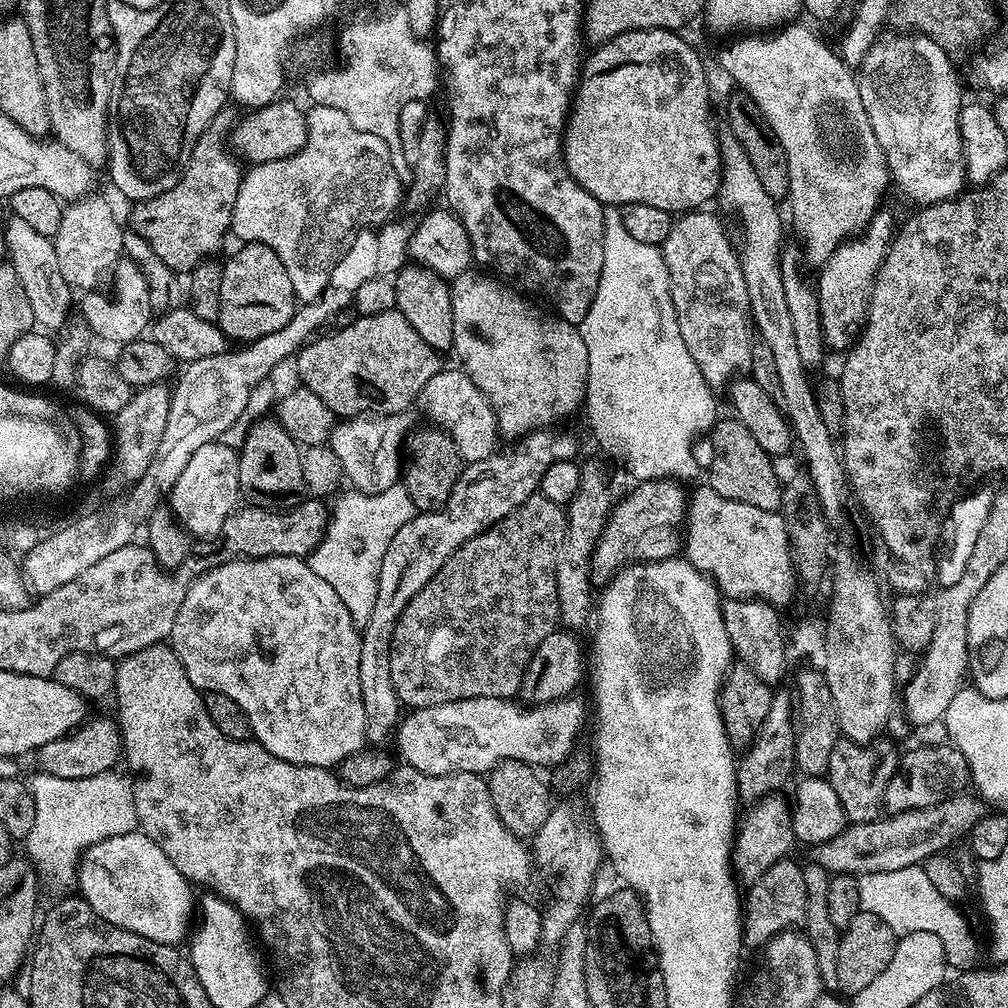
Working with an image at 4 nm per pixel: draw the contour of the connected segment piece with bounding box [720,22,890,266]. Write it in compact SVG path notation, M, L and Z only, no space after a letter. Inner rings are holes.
M788 22L783 25L773 36L752 36L756 34L744 34L741 40L736 40L733 44L728 44L720 52L720 64L736 79L735 87L739 91L750 94L754 102L758 102L758 110L766 114L766 122L774 126L774 134L778 134L778 142L786 150L786 162L790 166L790 190L788 191L788 200L792 204L792 216L796 222L796 228L800 231L800 236L804 239L802 243L802 256L805 261L808 260L815 266L822 266L834 254L837 246L844 243L845 240L857 235L861 230L867 228L868 221L881 207L880 199L884 196L888 184L890 188L890 173L888 170L888 159L874 134L874 126L870 126L870 118L866 114L866 106L862 106L862 94L857 77L853 69L840 59L835 51L828 49L828 44L824 40L819 40L810 29L800 22Z

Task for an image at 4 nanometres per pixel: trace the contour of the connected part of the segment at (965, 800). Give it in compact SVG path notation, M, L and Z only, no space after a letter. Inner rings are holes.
M951 796L940 804L922 810L906 810L881 815L879 820L865 824L849 823L837 836L811 849L811 863L825 868L829 874L861 877L923 865L925 860L949 851L956 839L967 837L990 808L976 796Z

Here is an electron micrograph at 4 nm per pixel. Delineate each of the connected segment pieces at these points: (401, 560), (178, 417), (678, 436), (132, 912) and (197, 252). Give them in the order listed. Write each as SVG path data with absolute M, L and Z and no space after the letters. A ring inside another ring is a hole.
M564 426L540 428L519 437L513 444L516 445L509 452L500 450L490 458L482 458L482 462L467 465L447 502L433 512L417 512L387 547L378 574L374 610L360 634L358 682L362 690L364 739L369 745L384 746L387 740L389 743L402 719L402 705L394 690L394 682L390 682L390 646L402 610L406 610L414 594L418 594L418 590L442 570L446 558L450 558L454 550L506 518L506 514L518 510L526 498L537 495L546 470L550 470L554 462L576 460L576 451L580 448L575 434L567 432Z
M331 284L319 298L299 305L290 322L273 334L263 335L260 340L241 345L237 347L240 348L238 350L230 348L222 354L189 361L183 367L185 370L176 386L173 385L166 429L163 430L162 439L158 442L158 448L143 480L160 484L160 490L169 495L195 451L201 446L219 441L221 435L234 428L233 425L245 412L256 386L284 360L289 361L323 329L322 326L327 327L341 310L351 307L353 302L354 292L351 287Z
M616 206L604 210L602 278L594 302L578 327L588 351L588 385L584 387L583 407L586 412L588 408L588 424L593 434L620 447L637 481L694 479L700 472L700 464L692 453L692 435L699 428L708 430L716 423L717 393L706 383L698 362L690 358L690 350L682 342L663 251L655 244L636 241L626 226L622 226L622 214Z
M133 830L126 834L118 834L114 838L106 838L102 842L98 842L94 846L90 846L84 851L83 856L78 861L78 885L80 884L79 895L86 903L92 907L94 914L102 917L107 924L113 924L119 928L130 930L134 934L142 934L142 938L150 938L154 942L162 942L163 944L170 944L173 946L179 945L180 939L187 937L190 932L190 924L188 928L188 911L193 911L194 896L192 900L193 885L185 878L185 876L178 870L178 866L174 866L174 862L170 862L170 858L166 858L166 854L162 854L162 846L158 846L158 842L151 840L145 832Z
M232 106L224 107L206 125L204 133L196 139L196 145L190 154L190 162L184 167L184 175L174 186L170 186L170 190L149 200L142 200L131 205L131 231L142 234L142 238L146 238L146 242L150 242L154 254L158 254L158 258L162 258L162 262L166 262L166 266L170 266L170 270L174 270L177 274L191 273L192 269L198 267L203 260L215 257L217 255L215 252L223 246L224 239L229 239L234 202L238 198L242 179L241 161L226 147L232 130L238 123L238 115L236 116L235 110L237 111Z

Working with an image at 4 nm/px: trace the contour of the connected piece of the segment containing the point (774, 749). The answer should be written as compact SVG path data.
M779 691L773 695L770 714L766 714L766 722L760 724L754 739L747 745L748 753L739 757L736 769L736 790L739 799L743 803L745 800L748 806L783 789L782 786L787 782L788 775L797 767L795 746L798 724L794 719L794 700L791 695L789 696Z

